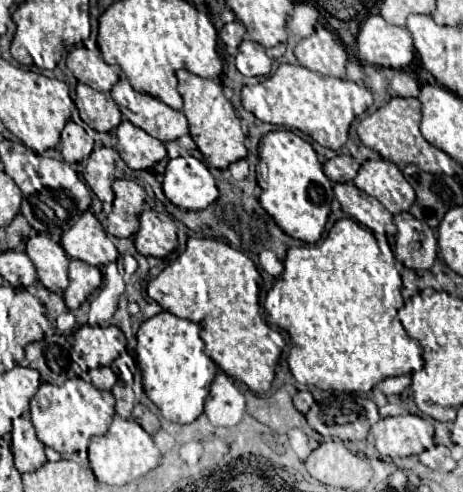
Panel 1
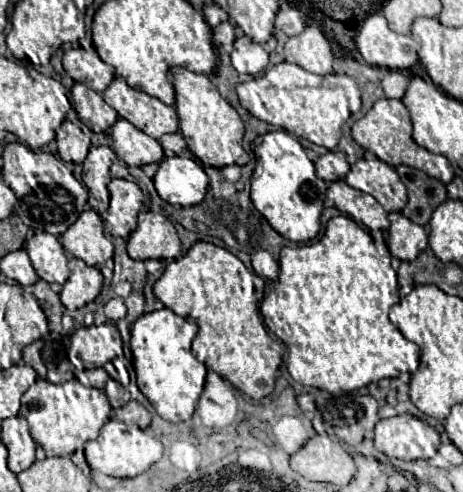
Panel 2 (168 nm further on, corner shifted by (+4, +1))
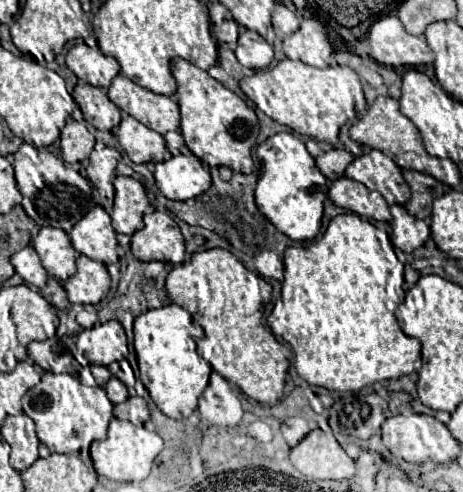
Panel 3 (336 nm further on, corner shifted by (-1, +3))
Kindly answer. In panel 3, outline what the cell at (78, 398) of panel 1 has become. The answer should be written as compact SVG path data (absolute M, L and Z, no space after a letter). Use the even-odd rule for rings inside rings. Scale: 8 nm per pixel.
M45 372L41 382L23 396L21 404L23 412L37 426L37 438L49 448L49 452L57 454L87 454L91 442L103 440L107 436L107 426L113 418L111 402L105 390L101 386L85 386L69 374Z

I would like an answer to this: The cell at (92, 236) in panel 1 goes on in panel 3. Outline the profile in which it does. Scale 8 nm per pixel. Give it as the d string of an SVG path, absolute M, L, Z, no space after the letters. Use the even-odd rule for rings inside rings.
M101 206L89 210L73 226L71 242L77 252L81 252L91 260L103 264L117 262L117 236L111 226L109 214Z

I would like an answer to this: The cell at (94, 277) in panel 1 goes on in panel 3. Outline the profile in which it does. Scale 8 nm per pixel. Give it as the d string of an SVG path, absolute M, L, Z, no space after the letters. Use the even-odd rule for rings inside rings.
M87 256L77 258L77 272L63 284L71 302L97 304L109 292L109 272L103 262Z

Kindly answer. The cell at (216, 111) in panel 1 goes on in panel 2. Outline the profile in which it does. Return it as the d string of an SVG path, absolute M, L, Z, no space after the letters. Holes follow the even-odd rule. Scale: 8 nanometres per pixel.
M174 66L170 68L170 80L176 90L176 112L180 118L180 132L194 156L202 164L214 168L222 168L228 164L244 166L248 162L248 154L242 148L244 124L238 112L220 96L218 88L210 82L210 78L206 74L196 74L182 66Z

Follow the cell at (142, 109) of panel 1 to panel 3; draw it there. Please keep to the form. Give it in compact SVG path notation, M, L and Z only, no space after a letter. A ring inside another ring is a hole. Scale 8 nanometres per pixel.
M123 74L115 76L107 88L107 96L123 112L159 134L179 130L179 104L171 96L161 96L137 86Z

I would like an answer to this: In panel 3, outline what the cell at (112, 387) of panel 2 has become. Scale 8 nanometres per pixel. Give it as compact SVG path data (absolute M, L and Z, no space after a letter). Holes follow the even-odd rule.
M115 376L105 384L105 392L107 392L107 396L109 396L109 400L113 402L113 404L121 404L121 402L125 402L127 400L127 386L121 382L121 380L117 380Z

